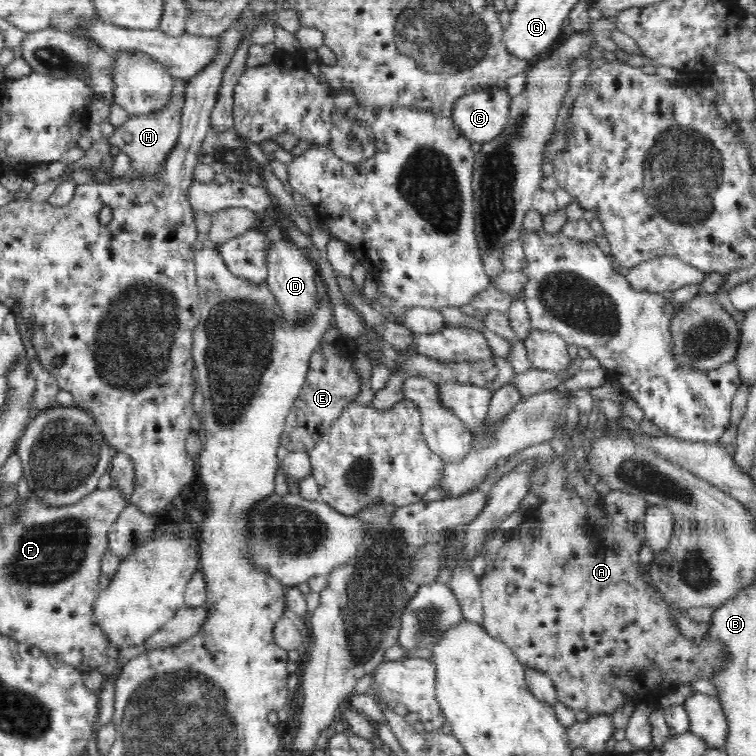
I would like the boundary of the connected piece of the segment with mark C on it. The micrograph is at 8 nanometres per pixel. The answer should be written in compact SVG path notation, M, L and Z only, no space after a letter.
M482 89L458 99L449 116L462 136L487 143L502 132L509 119L512 98L506 89Z

